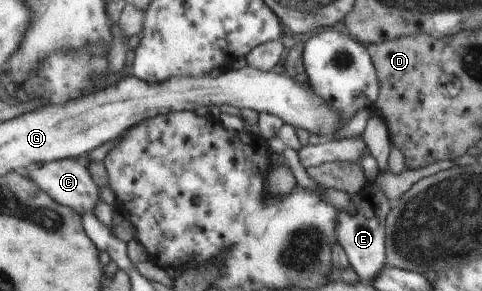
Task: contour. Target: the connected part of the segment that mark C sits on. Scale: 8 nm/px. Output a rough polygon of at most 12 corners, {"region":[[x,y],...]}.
{"region":[[63,158],[23,171],[77,216],[101,202],[87,166]]}

